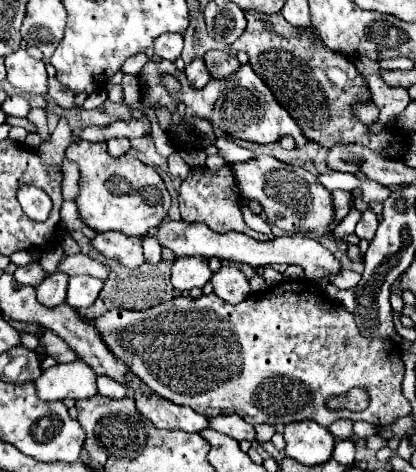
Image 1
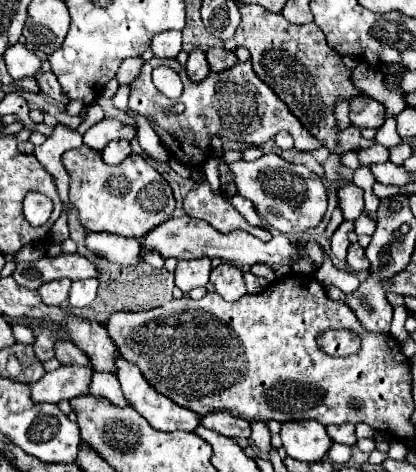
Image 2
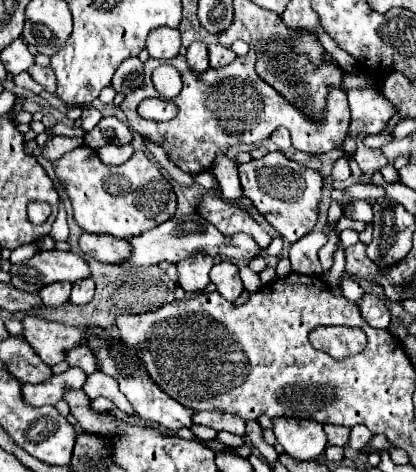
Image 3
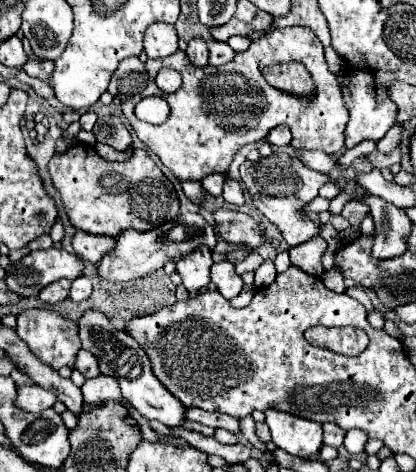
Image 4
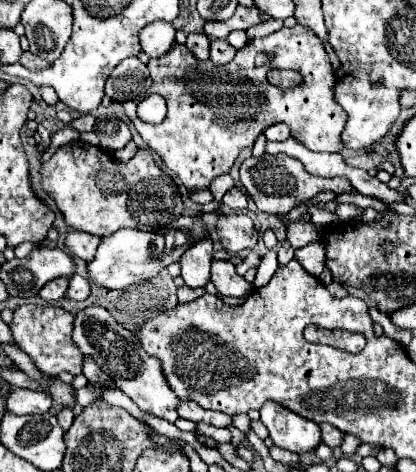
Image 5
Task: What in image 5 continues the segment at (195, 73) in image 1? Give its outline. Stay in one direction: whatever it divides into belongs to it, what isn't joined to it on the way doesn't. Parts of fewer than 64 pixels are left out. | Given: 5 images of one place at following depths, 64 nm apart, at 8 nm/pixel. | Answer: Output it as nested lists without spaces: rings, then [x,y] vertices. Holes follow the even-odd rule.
[[[190,34],[186,40],[186,48],[192,52],[196,60],[208,60],[210,38],[206,34]]]

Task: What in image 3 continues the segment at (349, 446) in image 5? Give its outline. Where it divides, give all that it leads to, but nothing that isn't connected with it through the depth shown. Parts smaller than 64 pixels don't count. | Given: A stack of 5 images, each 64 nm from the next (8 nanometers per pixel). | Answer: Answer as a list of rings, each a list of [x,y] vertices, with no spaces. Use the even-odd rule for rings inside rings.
[[[362,424],[354,426],[352,434],[350,434],[350,448],[360,450],[366,442],[370,442],[370,438],[372,438],[372,432],[366,426],[362,426]]]

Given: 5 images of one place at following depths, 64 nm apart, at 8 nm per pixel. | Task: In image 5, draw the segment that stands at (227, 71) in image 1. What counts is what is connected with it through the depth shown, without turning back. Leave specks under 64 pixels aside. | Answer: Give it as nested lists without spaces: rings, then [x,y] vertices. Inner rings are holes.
[[[212,40],[210,42],[210,60],[214,64],[228,64],[234,58],[236,50],[226,40]]]

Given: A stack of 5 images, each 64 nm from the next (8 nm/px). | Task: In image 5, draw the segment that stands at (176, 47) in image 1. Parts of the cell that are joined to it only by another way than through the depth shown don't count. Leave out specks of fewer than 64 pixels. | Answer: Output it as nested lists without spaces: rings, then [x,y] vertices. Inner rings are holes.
[[[152,22],[142,28],[140,44],[150,58],[160,58],[168,54],[168,50],[176,44],[174,36],[176,36],[176,30],[170,22]]]

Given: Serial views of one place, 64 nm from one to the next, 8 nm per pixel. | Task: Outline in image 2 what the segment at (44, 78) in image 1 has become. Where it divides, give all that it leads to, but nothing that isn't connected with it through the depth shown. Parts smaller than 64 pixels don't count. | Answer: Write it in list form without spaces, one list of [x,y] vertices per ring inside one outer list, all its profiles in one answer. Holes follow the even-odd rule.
[[[16,44],[14,48],[8,48],[8,52],[4,52],[4,60],[6,60],[6,68],[8,74],[14,80],[24,80],[24,78],[36,78],[42,72],[42,62],[36,54],[32,54],[26,46]]]

